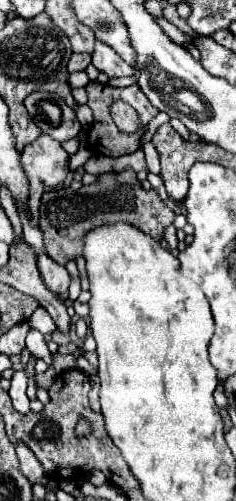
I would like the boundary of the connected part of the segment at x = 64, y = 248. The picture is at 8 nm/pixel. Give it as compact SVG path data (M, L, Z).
M130 168L122 172L100 174L94 184L82 186L78 192L74 192L72 188L44 192L40 204L40 228L44 232L44 250L52 260L56 260L62 266L68 260L76 260L82 254L84 236L102 224L128 222L140 230L154 230L162 236L162 230L170 226L172 220L174 212L160 202L154 190L146 192L138 182L136 172Z

